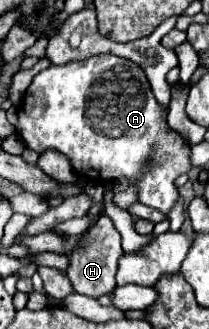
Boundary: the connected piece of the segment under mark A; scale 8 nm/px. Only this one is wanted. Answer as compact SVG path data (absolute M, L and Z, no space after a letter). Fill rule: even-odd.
M99 54L61 66L53 64L41 70L27 88L25 100L19 108L17 134L23 138L25 146L35 152L43 152L47 148L63 152L77 174L89 172L101 182L115 182L117 178L135 182L133 186L139 202L165 216L169 216L171 208L179 200L175 180L193 168L189 144L167 124L167 108L155 100L143 70L135 62L113 54Z

